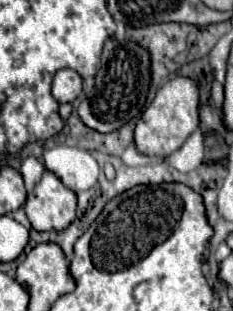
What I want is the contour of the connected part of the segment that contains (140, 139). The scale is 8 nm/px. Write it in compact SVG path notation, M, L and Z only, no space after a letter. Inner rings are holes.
M175 75L157 91L153 103L143 111L141 123L137 123L135 127L135 145L143 155L167 157L175 149L179 149L197 127L199 127L199 85L191 77Z

